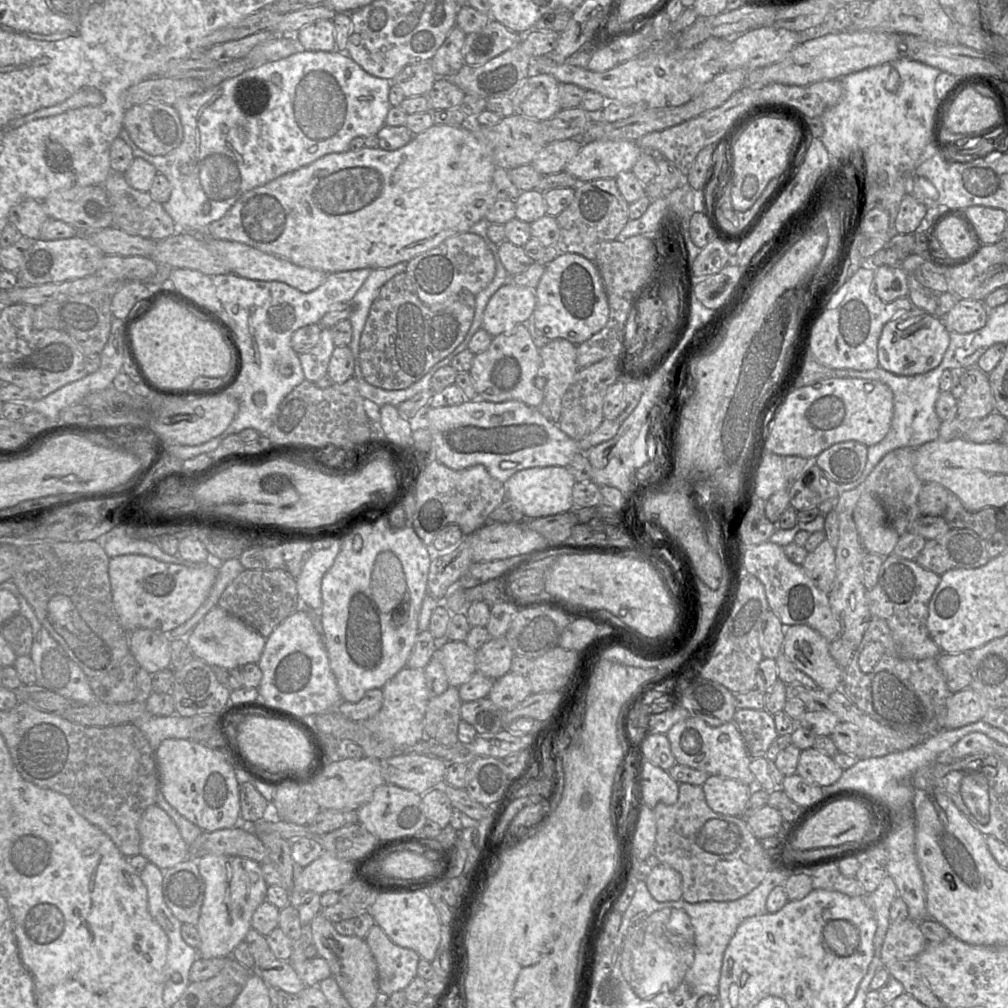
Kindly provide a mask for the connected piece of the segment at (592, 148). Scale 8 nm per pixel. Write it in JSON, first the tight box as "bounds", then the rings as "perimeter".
{"bounds":[564,140,643,183],"perimeter":[[[631,140],[584,142],[564,171],[572,175],[577,183],[601,178],[615,179],[620,173],[631,171],[643,152],[637,142]]]}

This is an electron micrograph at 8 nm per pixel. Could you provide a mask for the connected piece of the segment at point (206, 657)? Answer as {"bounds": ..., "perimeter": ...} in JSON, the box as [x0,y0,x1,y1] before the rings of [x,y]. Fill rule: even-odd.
{"bounds":[186,605,266,670],"perimeter":[[[218,605],[204,616],[186,639],[195,658],[212,667],[218,666],[226,670],[242,668],[248,663],[258,663],[266,644],[266,638],[259,632]]]}

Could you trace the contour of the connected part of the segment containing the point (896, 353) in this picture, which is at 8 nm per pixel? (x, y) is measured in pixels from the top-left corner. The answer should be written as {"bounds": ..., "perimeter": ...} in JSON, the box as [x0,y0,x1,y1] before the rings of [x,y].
{"bounds":[878,307,950,376],"perimeter":[[[914,307],[887,322],[878,340],[879,367],[896,375],[914,376],[935,369],[950,343],[950,333],[943,321]]]}

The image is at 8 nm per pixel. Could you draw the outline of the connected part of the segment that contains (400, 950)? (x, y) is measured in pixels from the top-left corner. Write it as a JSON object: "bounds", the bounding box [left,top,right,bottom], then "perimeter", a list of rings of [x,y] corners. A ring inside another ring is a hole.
{"bounds":[365,924,418,996],"perimeter":[[[377,924],[370,929],[365,940],[377,964],[379,991],[391,996],[405,990],[417,977],[418,953],[396,945]]]}

